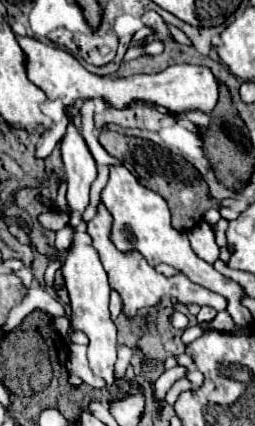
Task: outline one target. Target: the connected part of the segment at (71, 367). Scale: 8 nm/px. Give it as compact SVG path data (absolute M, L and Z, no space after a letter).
M87 345L69 346L69 358L66 362L66 368L69 374L78 376L85 384L99 387L99 389L105 387L105 381L101 377L95 377L89 369Z

